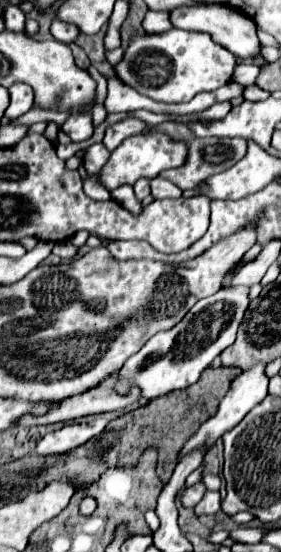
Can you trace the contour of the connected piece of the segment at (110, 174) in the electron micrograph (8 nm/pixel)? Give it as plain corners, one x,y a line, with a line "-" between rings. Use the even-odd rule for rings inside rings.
144,132
144,134
134,134
130,138
126,138
126,142
122,142
116,150
112,150
108,162
102,166
98,180
106,190
114,190
118,186
130,184
134,186
136,180
140,178
156,178
162,170
168,168
178,168
186,162
188,156
188,144
186,140
174,140
168,134
162,132

